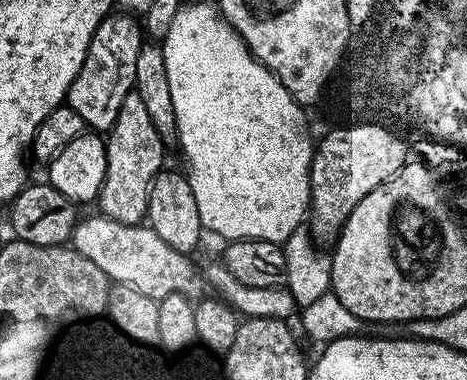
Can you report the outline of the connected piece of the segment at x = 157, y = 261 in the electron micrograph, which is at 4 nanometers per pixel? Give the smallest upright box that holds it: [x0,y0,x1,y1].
[73,214,204,300]

